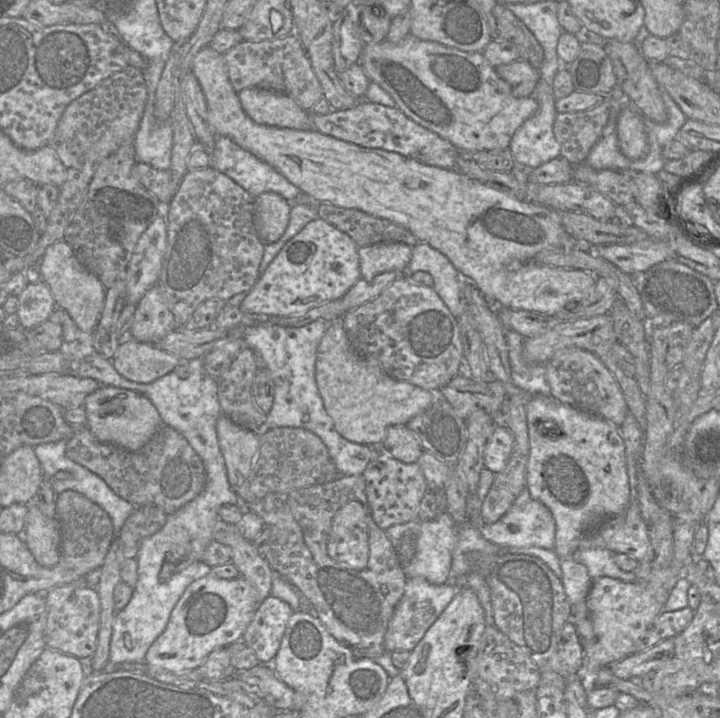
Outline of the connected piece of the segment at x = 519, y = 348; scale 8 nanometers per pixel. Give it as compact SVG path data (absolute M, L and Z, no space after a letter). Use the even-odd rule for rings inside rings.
M506 329L505 336L509 348L512 383L532 395L550 395L546 364L527 364L522 356L525 338L509 329Z

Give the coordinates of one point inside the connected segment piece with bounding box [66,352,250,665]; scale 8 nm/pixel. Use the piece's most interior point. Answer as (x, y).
(190, 406)

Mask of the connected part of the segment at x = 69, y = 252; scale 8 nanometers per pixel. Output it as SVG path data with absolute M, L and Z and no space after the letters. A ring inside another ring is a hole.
M63 239L48 246L37 264L37 274L48 285L56 306L66 310L83 333L92 335L104 310L107 290L80 263L71 246Z

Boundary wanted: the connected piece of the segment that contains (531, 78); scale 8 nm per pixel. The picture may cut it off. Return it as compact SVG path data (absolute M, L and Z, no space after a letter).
M525 59L495 68L497 74L512 88L517 98L534 96L535 88L540 79L540 72Z

